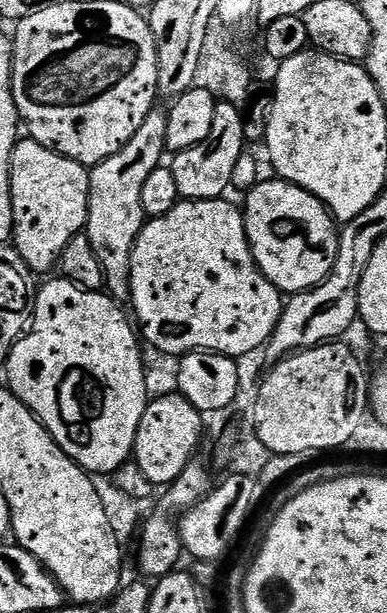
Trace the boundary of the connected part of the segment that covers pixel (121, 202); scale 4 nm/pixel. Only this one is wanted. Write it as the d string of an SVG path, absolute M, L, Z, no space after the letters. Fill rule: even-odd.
M153 107L132 138L117 153L110 155L110 159L91 166L88 174L90 199L86 236L94 247L94 255L98 255L98 263L102 263L107 292L120 303L127 302L132 295L132 252L146 220L142 187L150 171L161 168L163 161L160 160L166 157L167 127L167 112Z

